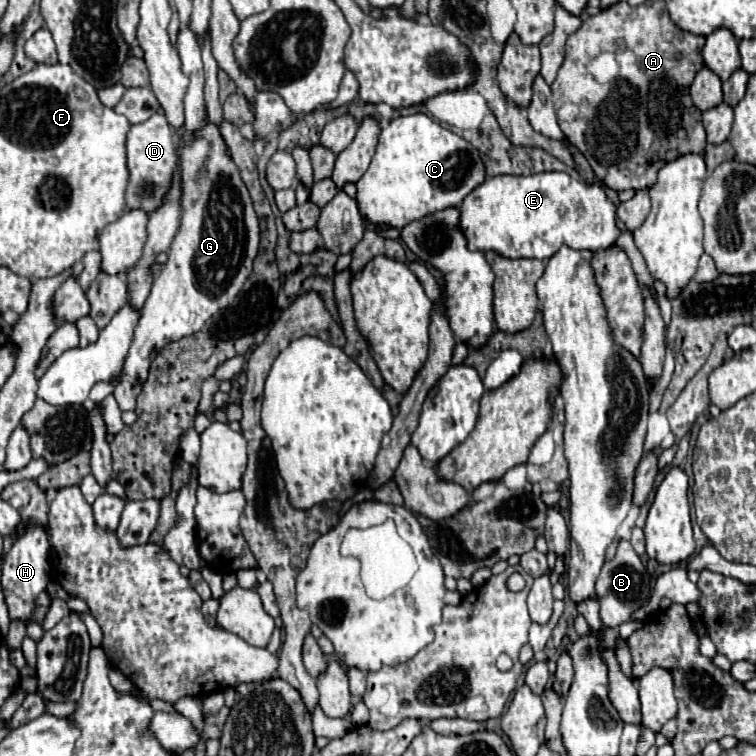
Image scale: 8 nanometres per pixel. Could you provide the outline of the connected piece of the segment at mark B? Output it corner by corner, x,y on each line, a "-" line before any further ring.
620,540
618,544
618,552
612,560
604,562
604,568
598,576
596,582
596,596
598,596
598,604
600,604
600,618
604,622
604,626
608,628
616,628
622,622
630,620
630,614
634,610
638,610
644,602
648,602
650,598
650,576
640,560
640,556
634,552
634,548
630,546
628,540

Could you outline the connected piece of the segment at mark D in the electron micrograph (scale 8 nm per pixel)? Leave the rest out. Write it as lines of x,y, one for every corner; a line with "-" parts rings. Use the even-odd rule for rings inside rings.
154,114
146,122
134,124
126,136
126,158
128,158
128,188
126,188
126,210
144,210
152,214
164,204
168,190
172,188
172,176
178,166
174,132
166,122
164,114

